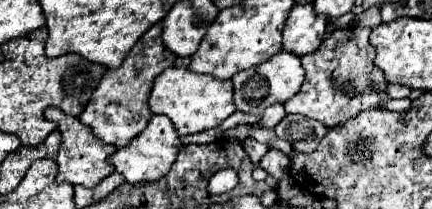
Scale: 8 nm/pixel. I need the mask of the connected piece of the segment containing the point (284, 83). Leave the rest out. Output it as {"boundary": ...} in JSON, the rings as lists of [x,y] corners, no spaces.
{"boundary":[[[279,51],[277,55],[273,55],[265,63],[233,75],[231,81],[233,81],[235,107],[247,115],[261,115],[267,107],[271,107],[275,103],[285,103],[287,99],[291,99],[299,91],[301,83],[305,81],[305,71],[303,71],[297,55],[287,53],[287,51]]]}

